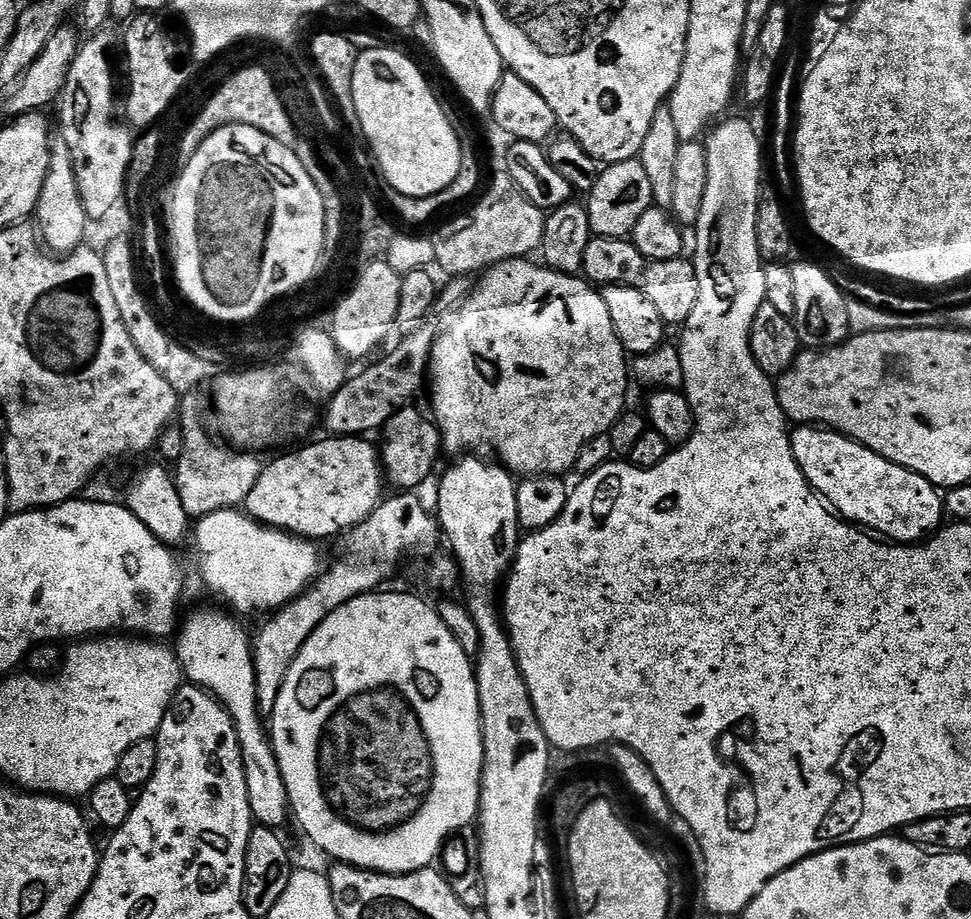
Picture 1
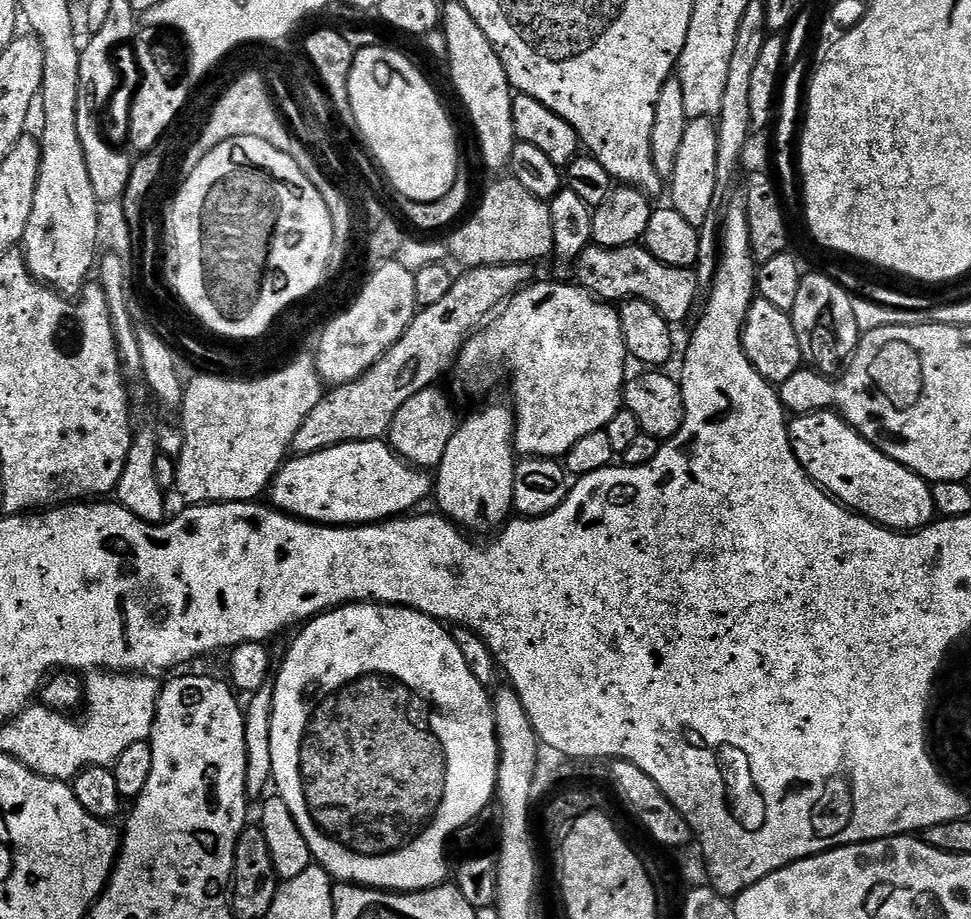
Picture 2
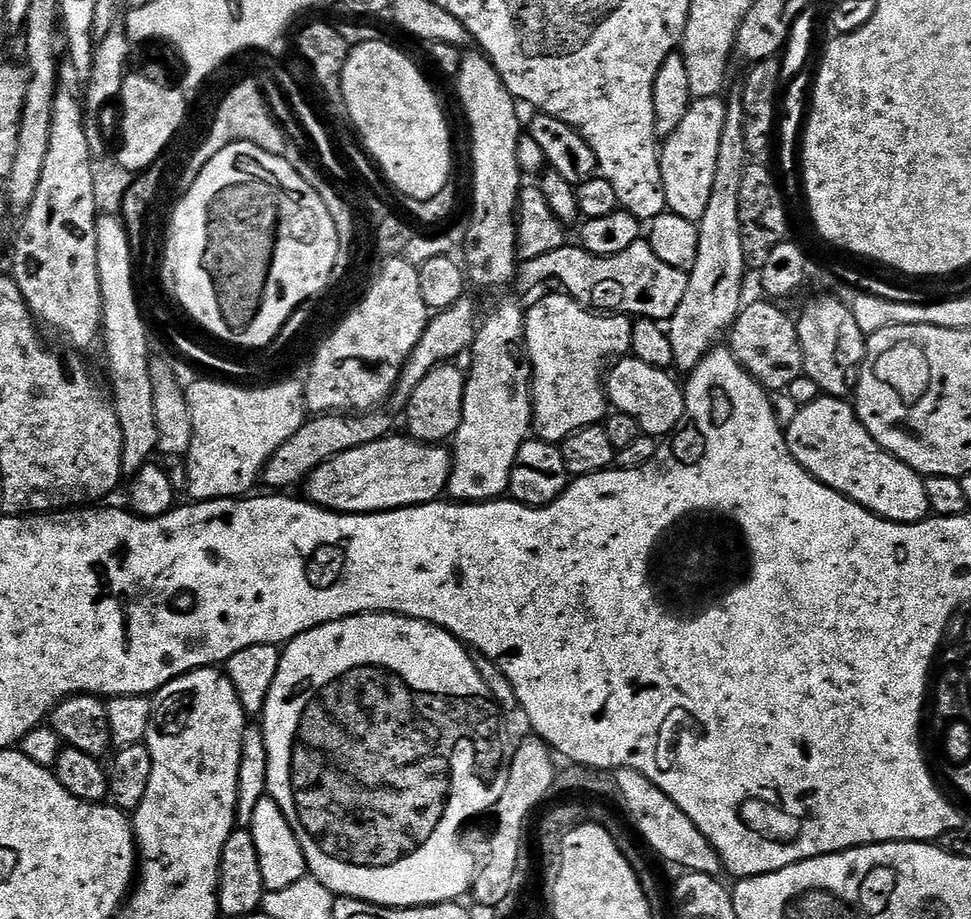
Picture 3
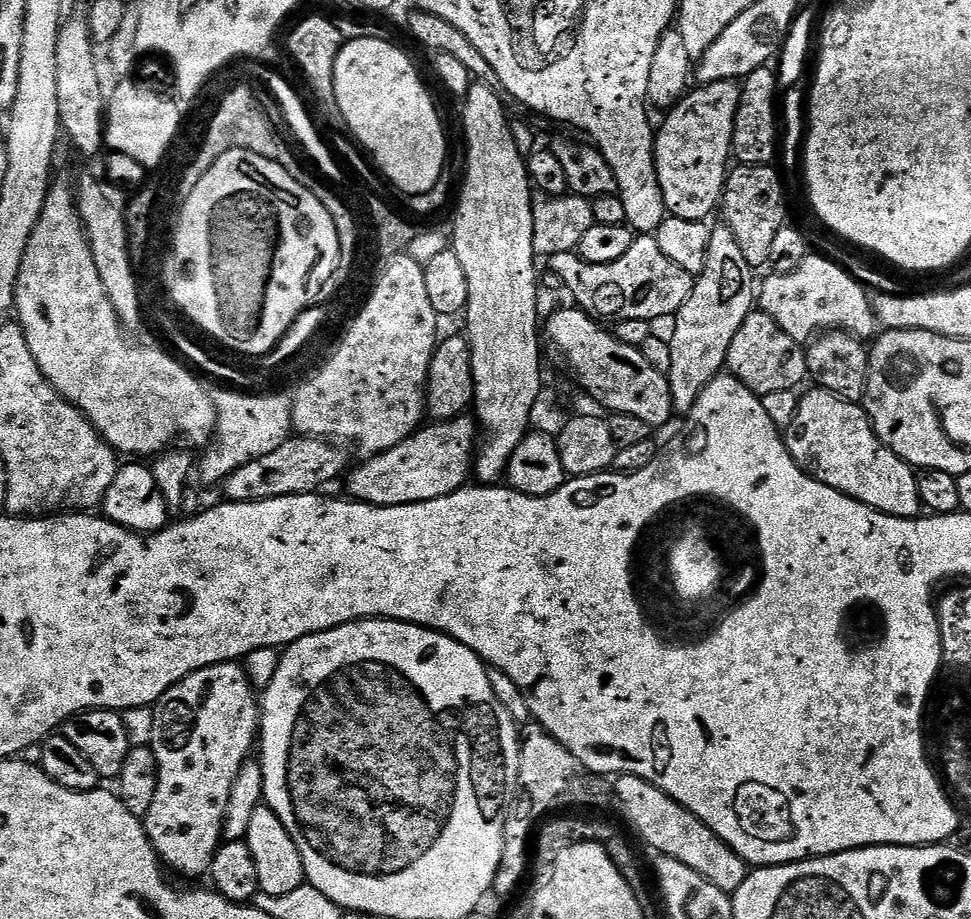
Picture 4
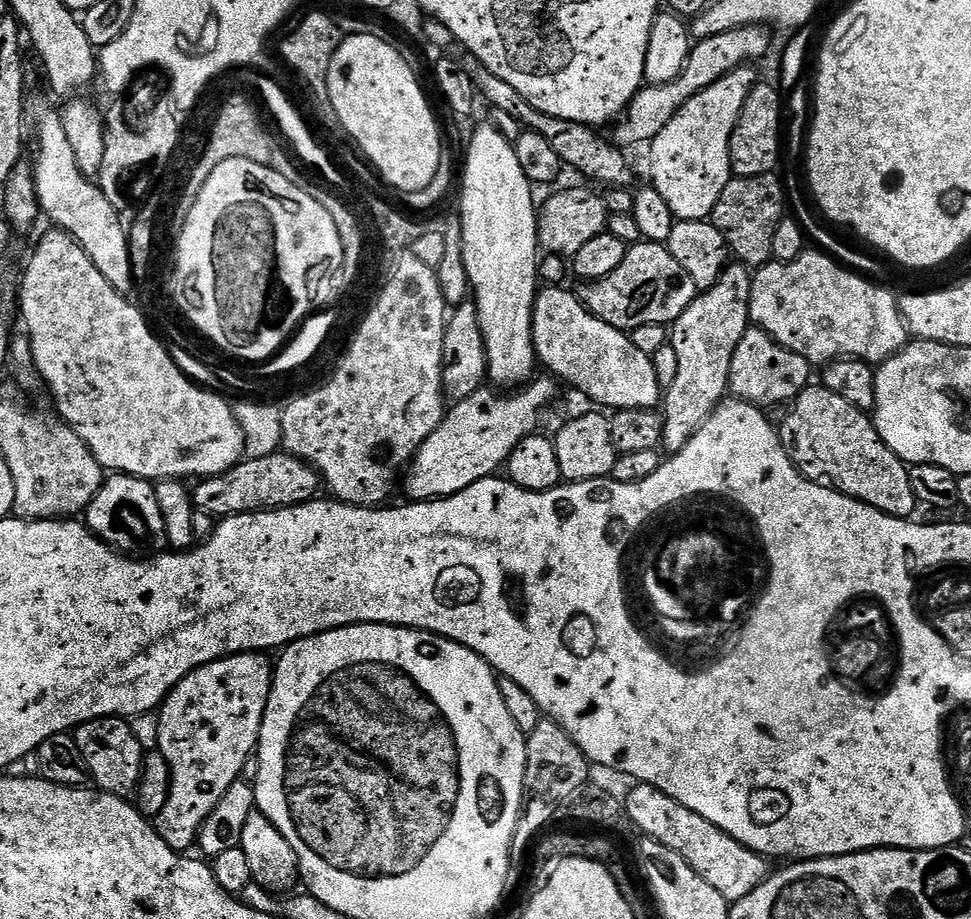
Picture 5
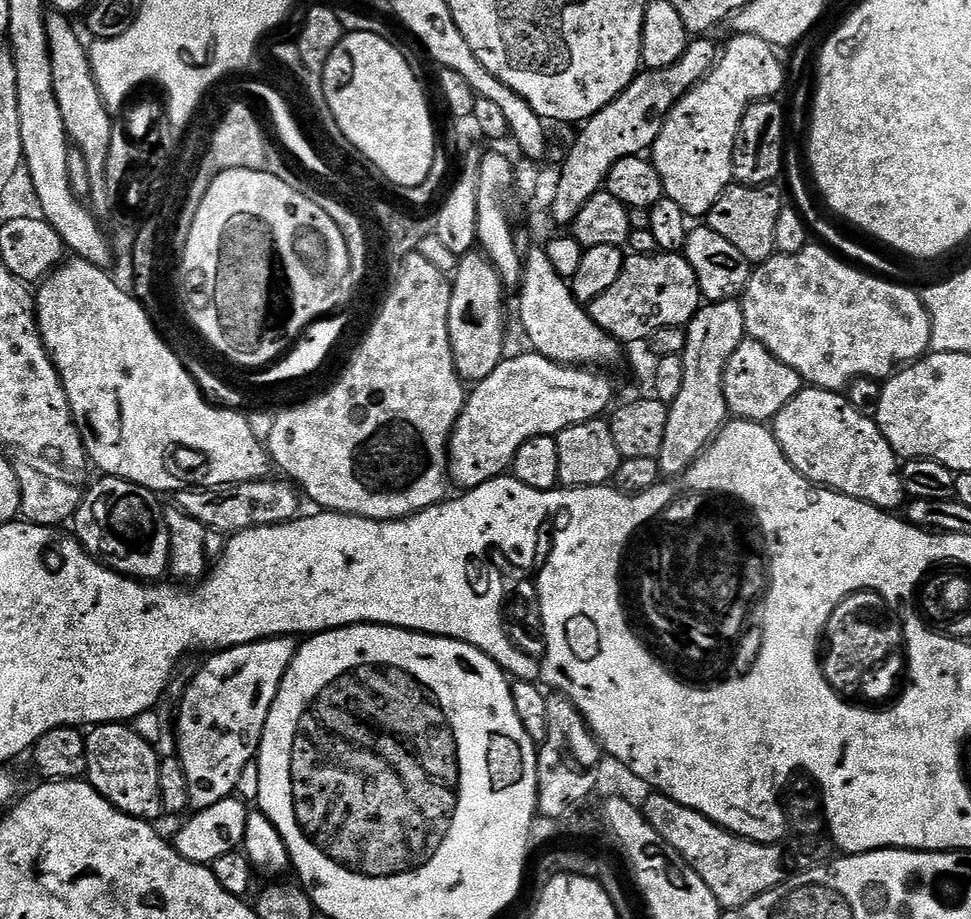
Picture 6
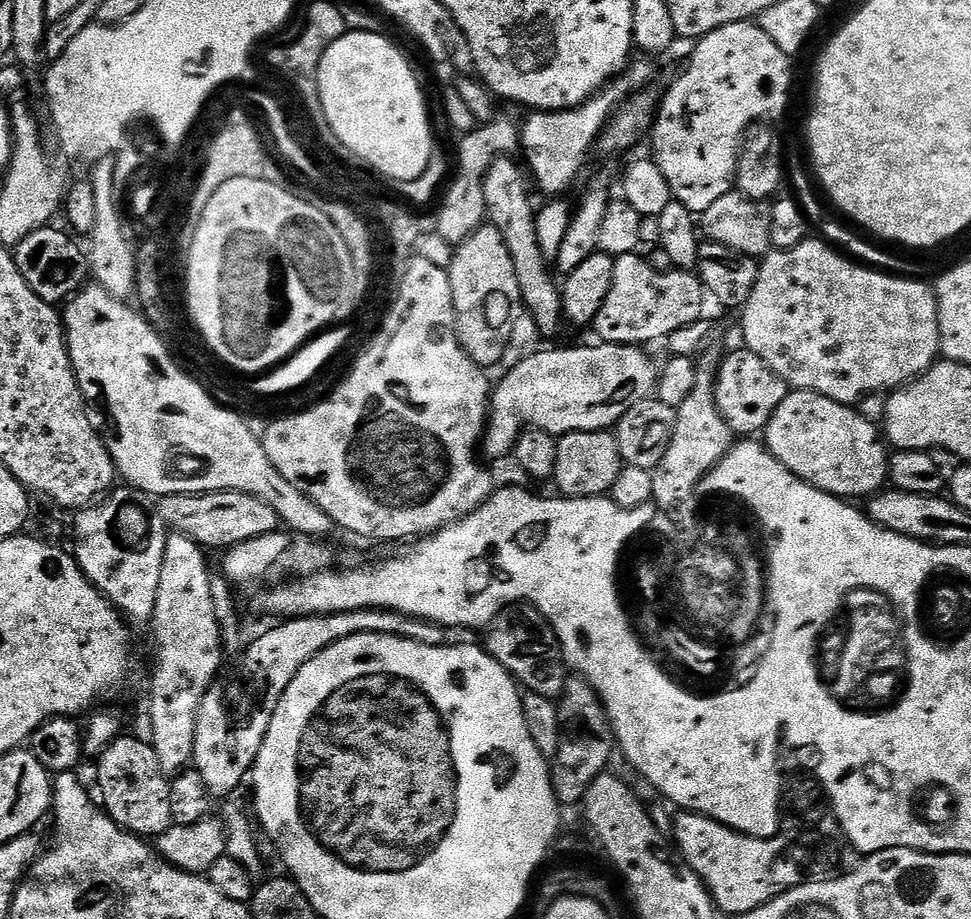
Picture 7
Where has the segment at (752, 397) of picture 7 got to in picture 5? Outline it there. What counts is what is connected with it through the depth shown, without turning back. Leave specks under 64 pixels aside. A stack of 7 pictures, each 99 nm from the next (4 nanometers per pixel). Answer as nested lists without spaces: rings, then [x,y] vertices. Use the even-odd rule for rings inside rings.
[[[749,326],[746,334],[742,334],[742,342],[738,342],[738,350],[734,350],[734,358],[730,358],[730,378],[728,391],[735,399],[745,400],[761,410],[769,410],[775,404],[787,405],[796,399],[805,388],[814,372],[813,365],[794,354],[794,350],[786,350],[766,330]]]

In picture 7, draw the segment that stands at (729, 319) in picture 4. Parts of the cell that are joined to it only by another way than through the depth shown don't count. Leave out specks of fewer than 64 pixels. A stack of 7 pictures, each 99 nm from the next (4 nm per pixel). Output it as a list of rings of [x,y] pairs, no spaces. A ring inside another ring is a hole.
[[[705,351],[699,357],[696,365],[694,390],[690,392],[686,402],[676,409],[674,422],[674,438],[670,442],[670,450],[658,466],[652,469],[654,478],[654,494],[652,499],[660,510],[680,501],[680,496],[692,488],[692,484],[701,479],[731,450],[734,443],[734,433],[731,426],[722,418],[716,401],[716,374],[721,357]],[[705,355],[705,356],[704,356]],[[704,356],[704,357],[703,357]]]

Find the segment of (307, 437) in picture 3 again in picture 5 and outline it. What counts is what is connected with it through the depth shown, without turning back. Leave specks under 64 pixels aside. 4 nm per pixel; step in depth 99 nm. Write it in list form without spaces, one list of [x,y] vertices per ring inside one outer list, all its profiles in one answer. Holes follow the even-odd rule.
[[[283,450],[274,454],[245,458],[217,476],[199,481],[197,488],[191,489],[192,503],[197,513],[209,512],[215,518],[237,516],[247,512],[269,512],[272,508],[293,508],[305,504],[307,500],[317,499],[322,481],[319,472],[312,465],[290,456]]]

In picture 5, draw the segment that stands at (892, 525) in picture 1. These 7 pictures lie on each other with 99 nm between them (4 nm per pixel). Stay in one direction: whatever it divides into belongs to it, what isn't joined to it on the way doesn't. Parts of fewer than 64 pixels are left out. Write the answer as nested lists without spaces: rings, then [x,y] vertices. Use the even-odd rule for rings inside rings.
[[[823,386],[805,388],[791,401],[788,410],[788,417],[778,424],[780,441],[805,478],[827,481],[836,491],[874,506],[887,516],[908,518],[913,515],[918,501],[910,486],[909,465],[882,442],[873,417],[867,411]]]

